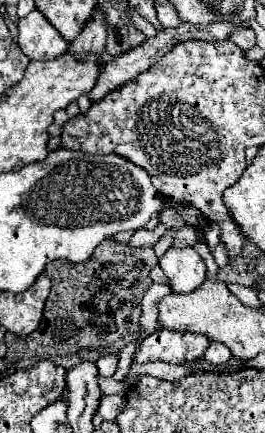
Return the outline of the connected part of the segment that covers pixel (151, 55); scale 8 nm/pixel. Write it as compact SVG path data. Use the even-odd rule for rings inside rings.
M183 22L183 24L179 24L177 28L157 32L155 38L149 38L147 42L139 44L139 48L135 48L135 52L127 52L127 56L115 56L115 58L111 58L111 60L105 64L103 76L99 76L99 84L87 94L87 98L89 98L91 102L95 102L95 100L97 100L97 102L103 100L109 92L121 88L123 84L135 80L139 74L147 72L153 64L157 64L157 62L161 60L163 54L167 54L167 52L169 52L175 44L179 44L179 42L185 42L185 40L191 40L191 38L197 38L197 40L209 40L209 42L211 42L211 40L227 40L233 28L237 28L237 26L235 26L235 24L221 24L221 22L207 24L207 26L201 26L201 24L187 24L187 22Z

